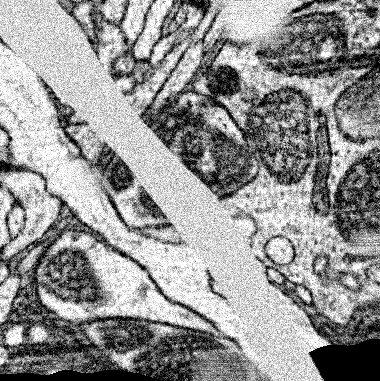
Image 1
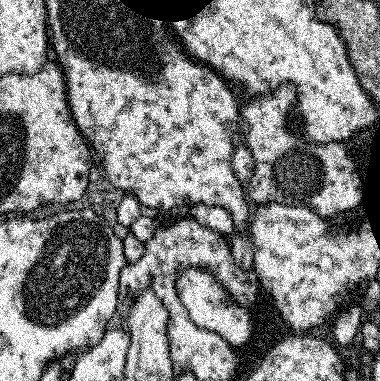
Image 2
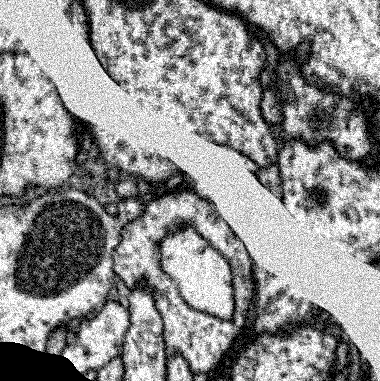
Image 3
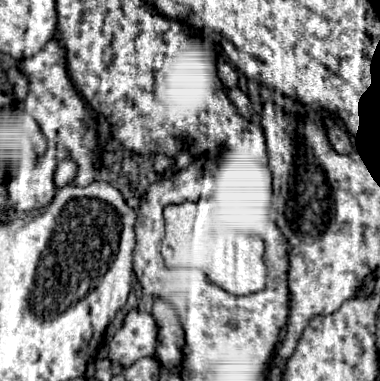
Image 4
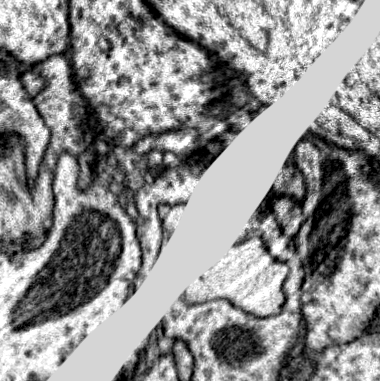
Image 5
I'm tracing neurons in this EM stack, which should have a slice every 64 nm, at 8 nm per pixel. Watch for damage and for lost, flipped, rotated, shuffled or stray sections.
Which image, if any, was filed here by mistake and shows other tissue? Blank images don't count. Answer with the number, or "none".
1

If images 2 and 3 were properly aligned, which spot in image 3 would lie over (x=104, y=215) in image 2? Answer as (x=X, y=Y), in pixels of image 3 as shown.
(x=96, y=197)

